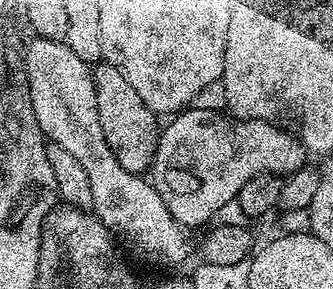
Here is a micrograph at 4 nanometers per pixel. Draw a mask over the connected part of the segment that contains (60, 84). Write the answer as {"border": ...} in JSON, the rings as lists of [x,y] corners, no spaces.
{"border":[[[38,37],[31,41],[24,54],[24,70],[28,73],[26,85],[32,111],[45,139],[66,148],[66,152],[82,164],[90,178],[91,209],[96,217],[113,235],[129,238],[146,257],[165,262],[168,266],[178,265],[188,254],[188,246],[184,243],[185,231],[174,220],[170,208],[166,208],[151,181],[126,172],[126,168],[118,164],[114,152],[110,152],[110,144],[106,144],[106,136],[102,136],[102,124],[98,120],[98,100],[94,96],[89,63],[78,60],[65,41]]]}

